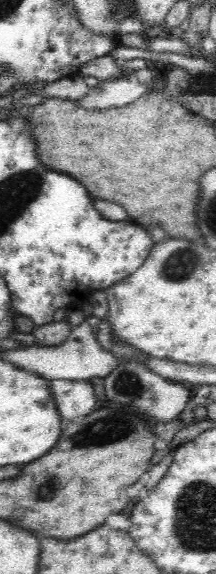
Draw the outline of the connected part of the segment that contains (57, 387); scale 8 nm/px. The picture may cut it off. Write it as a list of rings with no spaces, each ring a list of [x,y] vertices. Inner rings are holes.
[[[51,380],[48,384],[62,420],[74,420],[89,415],[95,409],[97,397],[87,380]]]

